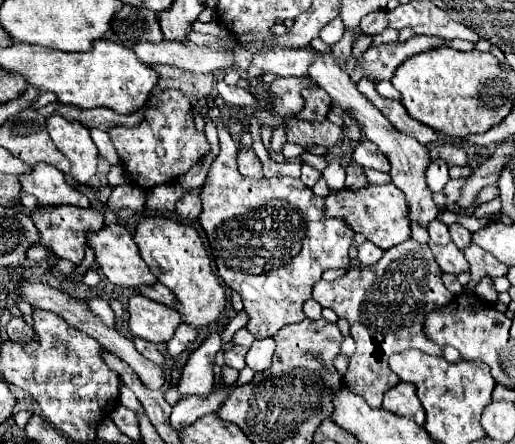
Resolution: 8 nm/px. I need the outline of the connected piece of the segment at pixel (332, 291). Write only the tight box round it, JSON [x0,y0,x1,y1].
[314,238,454,408]

